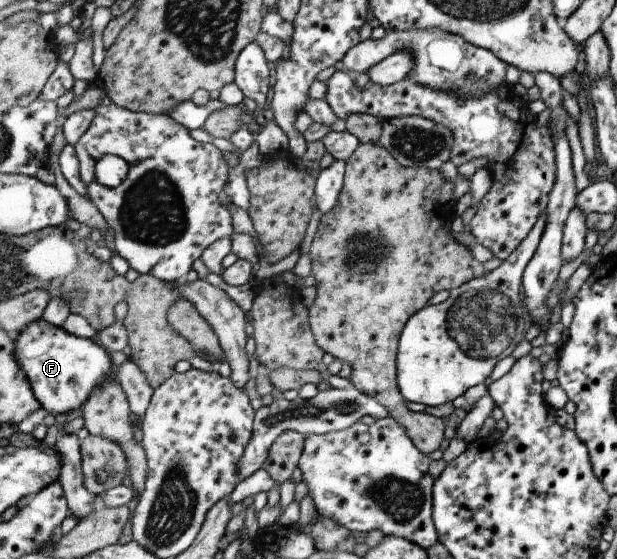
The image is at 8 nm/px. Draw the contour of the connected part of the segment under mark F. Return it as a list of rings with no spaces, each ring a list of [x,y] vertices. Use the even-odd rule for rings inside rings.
[[[42,318],[26,325],[16,337],[16,356],[42,407],[52,414],[68,414],[84,407],[89,396],[108,379],[116,379],[116,366],[100,343],[70,334]]]

